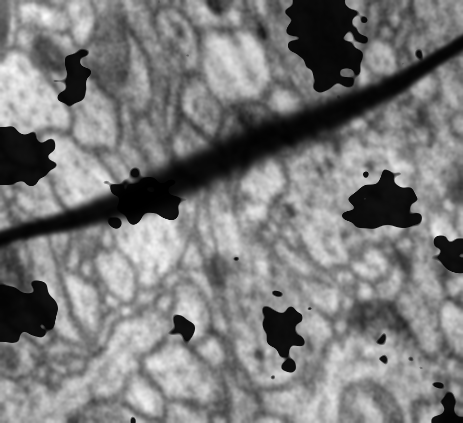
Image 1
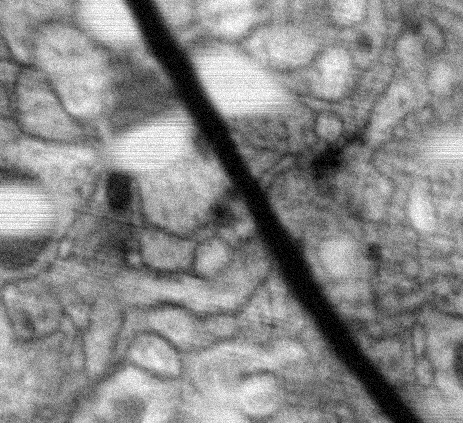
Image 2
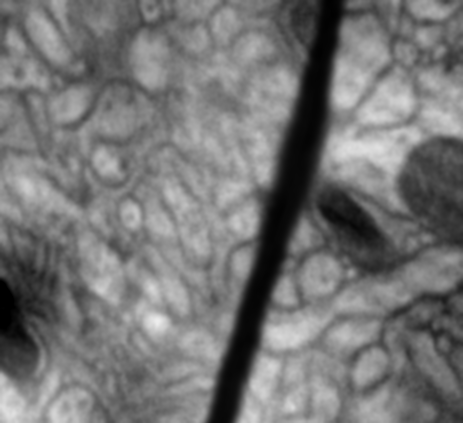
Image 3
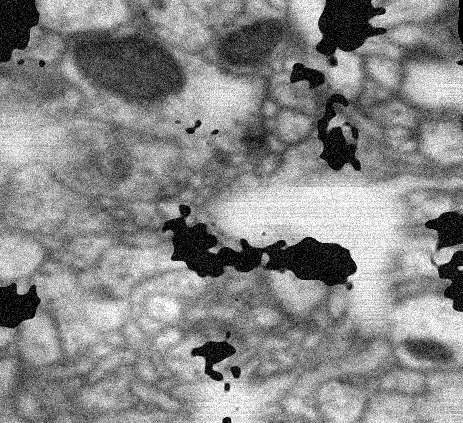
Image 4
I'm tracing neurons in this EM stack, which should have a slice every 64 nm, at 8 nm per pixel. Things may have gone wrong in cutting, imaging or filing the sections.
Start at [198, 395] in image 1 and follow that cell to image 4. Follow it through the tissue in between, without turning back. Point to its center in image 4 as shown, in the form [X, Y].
[345, 72]

